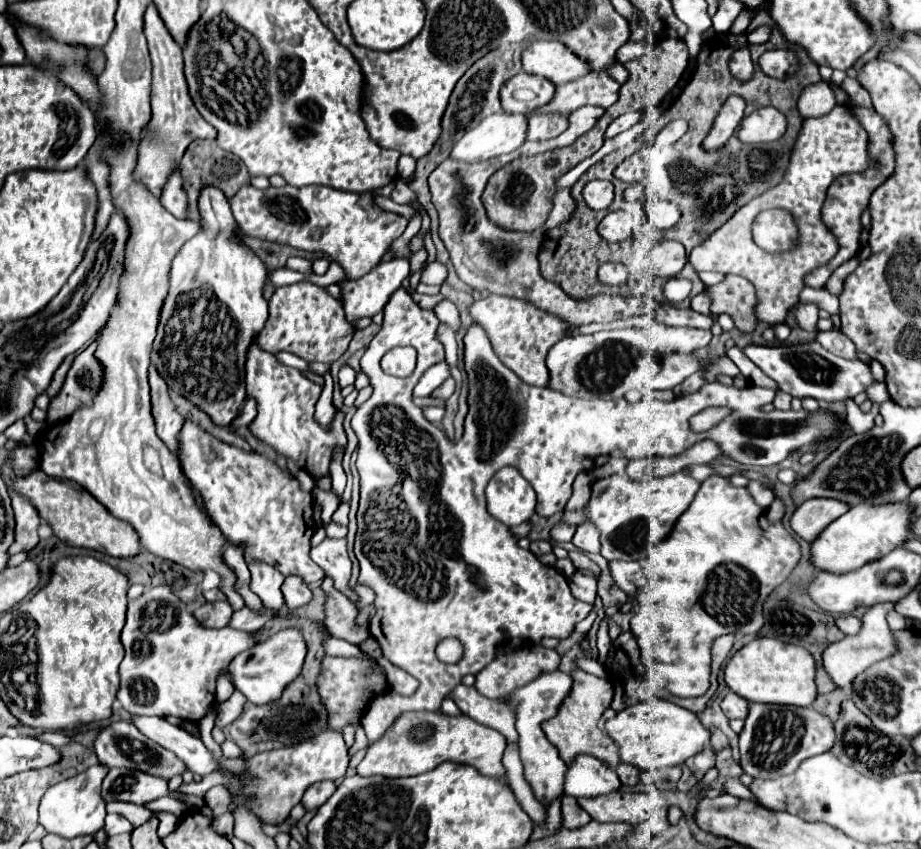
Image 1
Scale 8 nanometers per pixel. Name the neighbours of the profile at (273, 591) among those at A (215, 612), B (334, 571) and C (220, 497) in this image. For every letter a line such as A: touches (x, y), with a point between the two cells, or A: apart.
A: apart
B: apart
C: touches (269, 564)

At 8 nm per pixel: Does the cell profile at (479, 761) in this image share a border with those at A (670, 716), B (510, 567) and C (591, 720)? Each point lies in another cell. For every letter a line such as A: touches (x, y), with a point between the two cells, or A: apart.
A: apart
B: touches (398, 717)
C: apart

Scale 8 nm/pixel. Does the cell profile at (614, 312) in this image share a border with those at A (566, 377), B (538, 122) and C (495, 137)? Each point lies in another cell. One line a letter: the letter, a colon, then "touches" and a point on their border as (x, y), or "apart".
A: touches (688, 326)
B: touches (552, 137)
C: touches (487, 159)

